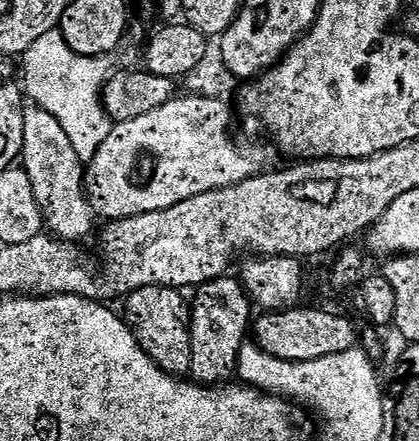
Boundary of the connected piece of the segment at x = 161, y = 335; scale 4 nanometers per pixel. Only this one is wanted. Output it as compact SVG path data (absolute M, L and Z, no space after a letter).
M143 286L143 290L135 290L124 297L125 312L123 319L133 330L133 335L141 341L143 350L148 354L163 371L169 372L178 378L184 377L191 366L191 334L189 333L189 314L191 304L184 300L182 293L176 288L167 286Z

